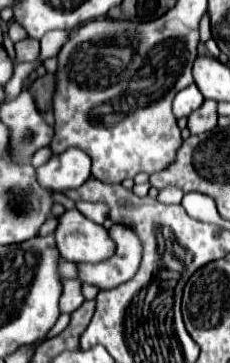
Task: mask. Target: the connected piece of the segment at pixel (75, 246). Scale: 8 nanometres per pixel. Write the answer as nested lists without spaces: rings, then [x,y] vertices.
[[[78,209],[66,211],[58,219],[56,245],[60,245],[62,259],[72,263],[100,263],[106,261],[106,257],[112,257],[112,253],[116,253],[116,243],[108,237],[108,231],[102,225],[86,219]]]

